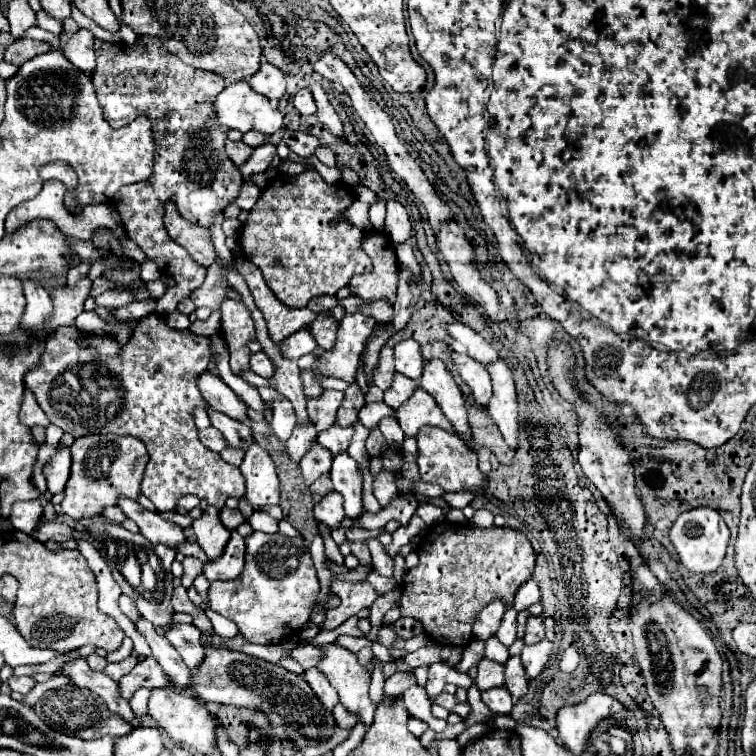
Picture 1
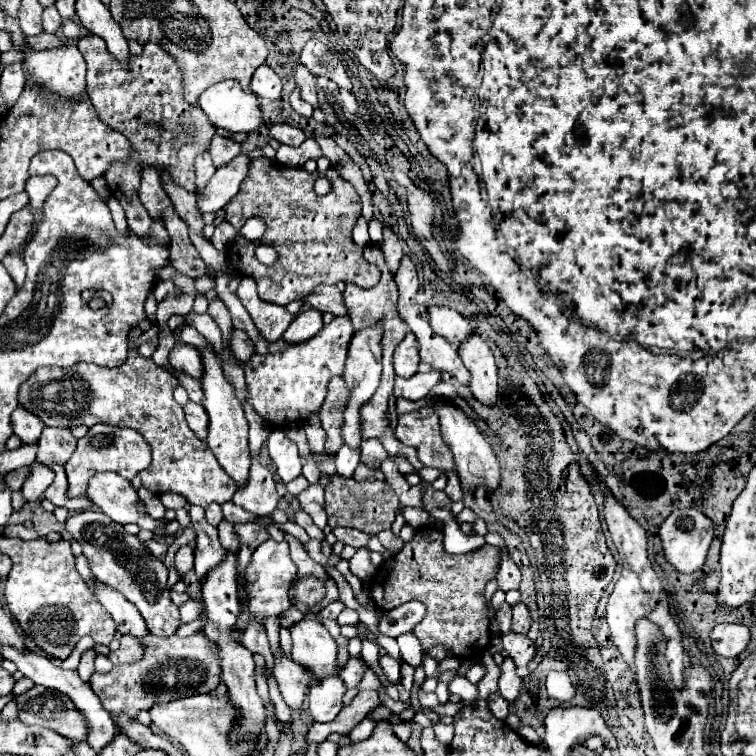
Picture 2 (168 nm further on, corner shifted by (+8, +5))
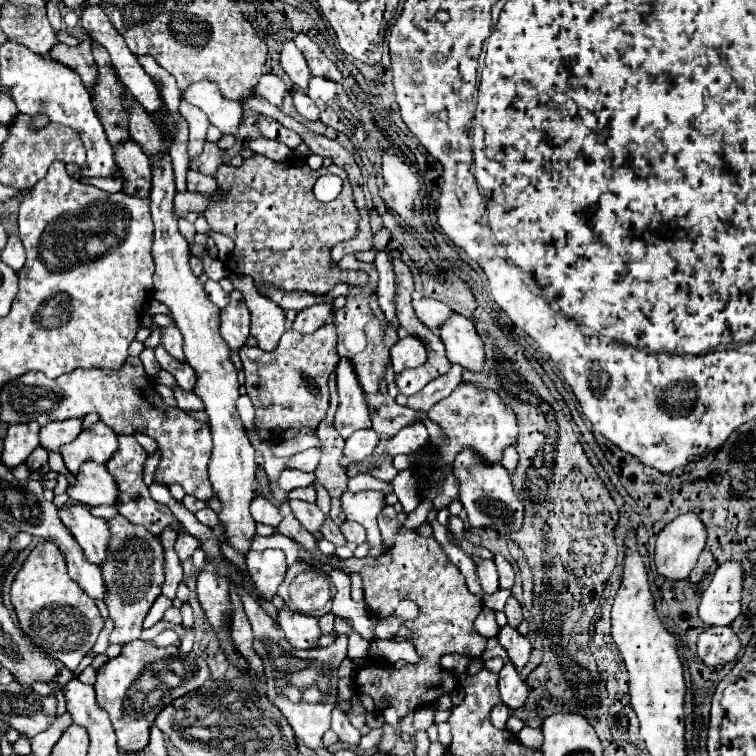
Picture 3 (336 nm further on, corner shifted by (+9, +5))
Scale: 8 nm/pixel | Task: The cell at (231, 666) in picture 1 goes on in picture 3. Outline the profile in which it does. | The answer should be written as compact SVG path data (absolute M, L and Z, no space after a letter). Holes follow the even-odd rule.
M133 640L123 646L117 658L107 660L97 670L95 694L97 704L109 714L115 728L119 750L139 752L149 744L149 728L153 726L157 714L175 698L201 688L209 680L207 662L199 656L183 654L175 646L155 648L151 642Z

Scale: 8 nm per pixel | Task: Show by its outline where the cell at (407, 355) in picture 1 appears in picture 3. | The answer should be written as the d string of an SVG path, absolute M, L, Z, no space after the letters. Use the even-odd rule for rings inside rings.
M405 336L405 338L399 338L391 346L391 362L393 362L395 372L403 372L407 368L417 368L425 360L427 360L427 350L419 338Z

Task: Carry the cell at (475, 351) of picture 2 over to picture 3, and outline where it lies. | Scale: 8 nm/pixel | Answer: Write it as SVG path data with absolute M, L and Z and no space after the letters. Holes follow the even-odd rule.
M453 314L443 326L439 326L439 336L447 346L447 358L471 372L479 372L485 364L483 342L473 326L473 322L461 314Z

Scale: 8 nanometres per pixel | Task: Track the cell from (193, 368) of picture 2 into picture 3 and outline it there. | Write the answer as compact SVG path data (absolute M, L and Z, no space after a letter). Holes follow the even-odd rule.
M169 324L169 326L163 328L161 344L165 346L167 352L171 352L171 356L175 356L179 360L185 360L185 356L183 356L183 336L181 336L181 332L175 324Z

